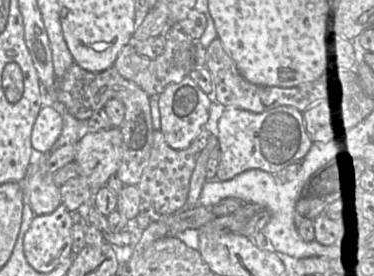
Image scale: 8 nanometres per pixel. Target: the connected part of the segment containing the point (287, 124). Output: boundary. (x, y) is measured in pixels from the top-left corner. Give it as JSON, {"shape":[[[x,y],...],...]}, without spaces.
{"shape":[[[280,106],[261,113],[226,107],[217,124],[220,160],[215,179],[226,181],[249,170],[260,169],[271,174],[300,162],[311,148],[303,114],[290,106]]]}

